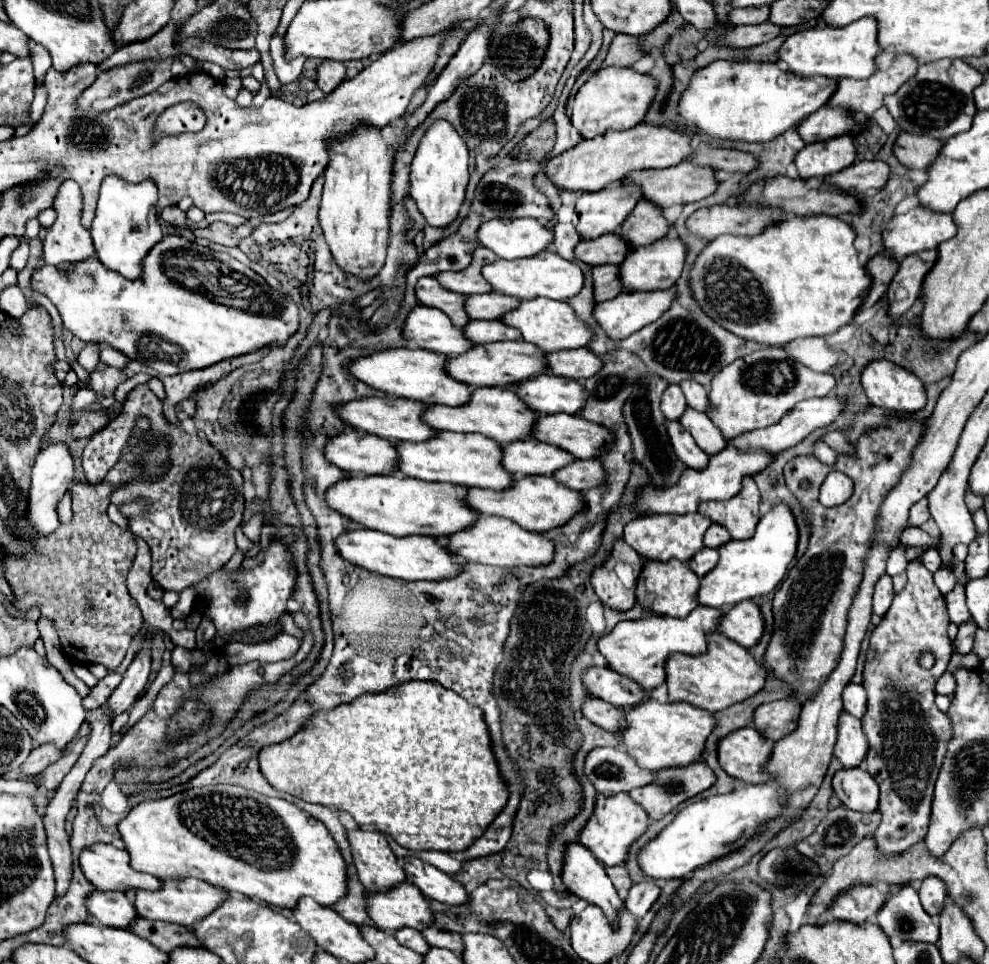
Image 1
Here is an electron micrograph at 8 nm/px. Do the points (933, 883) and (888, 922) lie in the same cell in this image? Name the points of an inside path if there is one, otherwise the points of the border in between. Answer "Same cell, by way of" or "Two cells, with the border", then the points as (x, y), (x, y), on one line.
Two cells, with the border (917, 888), (919, 899), (922, 903), (922, 908), (924, 908), (924, 910), (935, 919)

